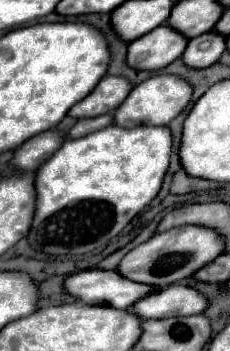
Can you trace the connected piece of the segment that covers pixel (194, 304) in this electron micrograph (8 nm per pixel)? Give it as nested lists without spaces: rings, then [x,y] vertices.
[[[171,284],[169,288],[139,300],[131,312],[139,318],[169,318],[169,316],[193,316],[203,314],[209,300],[195,288],[183,284]]]

